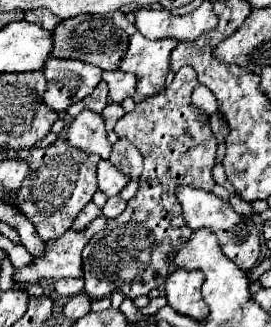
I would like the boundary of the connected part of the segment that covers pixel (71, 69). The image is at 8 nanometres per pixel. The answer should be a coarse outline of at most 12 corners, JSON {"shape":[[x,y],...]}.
{"shape":[[78,59],[46,61],[46,105],[68,111],[102,81]]}

